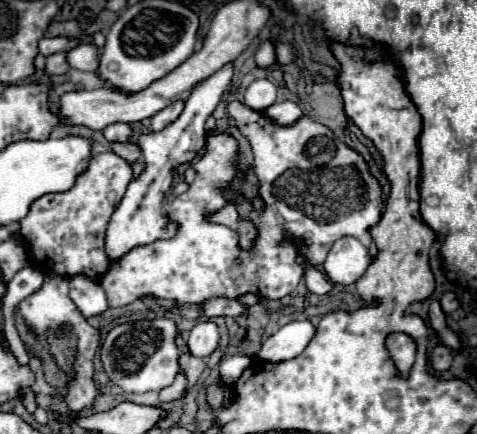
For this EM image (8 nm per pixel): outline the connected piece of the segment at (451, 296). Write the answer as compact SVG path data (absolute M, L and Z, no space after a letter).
M452 291L444 293L444 295L442 295L442 299L440 299L440 303L442 303L444 313L452 313L452 311L456 311L456 309L460 307L460 301L458 301L456 293L452 293Z

